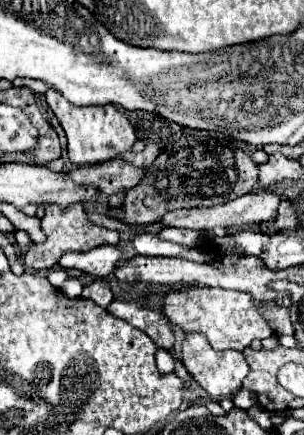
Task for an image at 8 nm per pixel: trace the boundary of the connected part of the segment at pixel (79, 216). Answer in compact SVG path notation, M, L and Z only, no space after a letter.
M56 204L46 206L46 214L42 218L42 230L46 234L46 240L42 244L34 244L24 256L24 264L32 270L50 270L58 262L60 254L64 254L64 252L87 252L102 244L116 246L120 242L118 232L92 224L82 208L82 204L74 204L68 208L62 208Z

